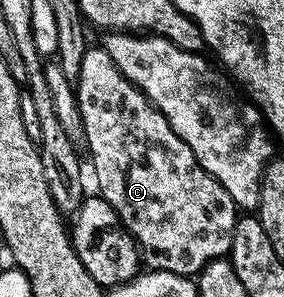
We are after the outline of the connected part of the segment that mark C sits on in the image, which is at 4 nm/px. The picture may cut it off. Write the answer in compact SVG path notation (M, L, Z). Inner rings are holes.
M90 45L83 56L82 68L75 83L79 112L85 129L84 145L89 146L93 157L93 174L101 185L100 197L111 204L123 229L137 242L141 261L149 270L175 272L196 276L216 258L228 255L237 227L239 211L215 179L195 160L195 152L177 133L171 124L147 100L147 96L115 64L104 45Z

